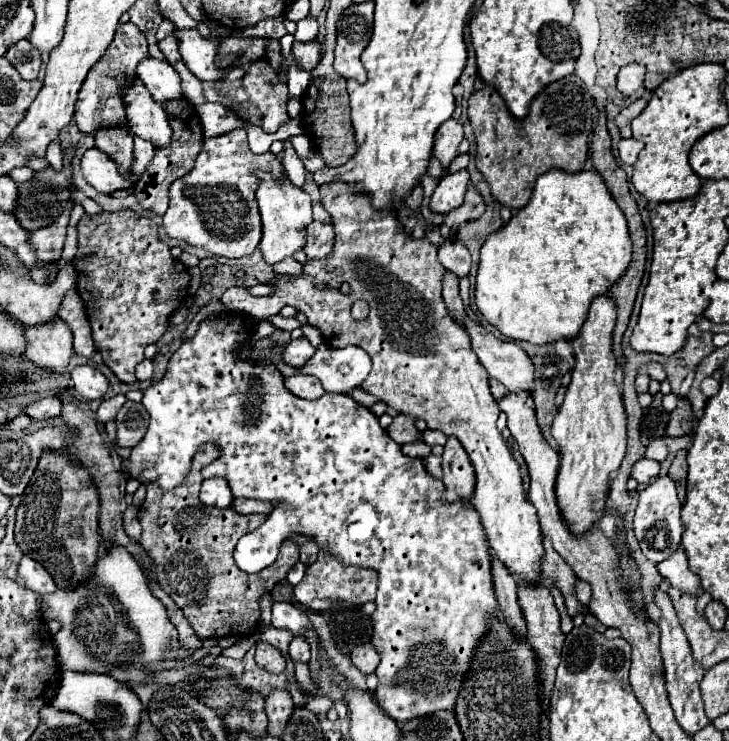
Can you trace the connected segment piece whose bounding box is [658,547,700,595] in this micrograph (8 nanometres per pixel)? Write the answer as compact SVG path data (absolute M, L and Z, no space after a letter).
M680 547L670 559L658 563L658 571L660 571L660 575L662 575L664 579L670 581L672 587L682 589L684 593L694 593L694 595L698 595L698 591L700 591L700 581L698 581L698 577L690 571L688 561L686 561L686 553L684 553L682 547Z

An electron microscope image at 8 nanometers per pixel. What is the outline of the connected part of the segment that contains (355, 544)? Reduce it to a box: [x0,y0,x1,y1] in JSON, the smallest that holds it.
[126,313,498,723]

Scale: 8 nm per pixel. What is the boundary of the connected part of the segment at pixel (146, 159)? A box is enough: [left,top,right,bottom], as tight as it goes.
[132,137,154,177]

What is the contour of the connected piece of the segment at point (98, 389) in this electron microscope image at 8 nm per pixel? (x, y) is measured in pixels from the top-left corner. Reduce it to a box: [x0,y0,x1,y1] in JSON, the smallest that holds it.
[72,365,108,401]

